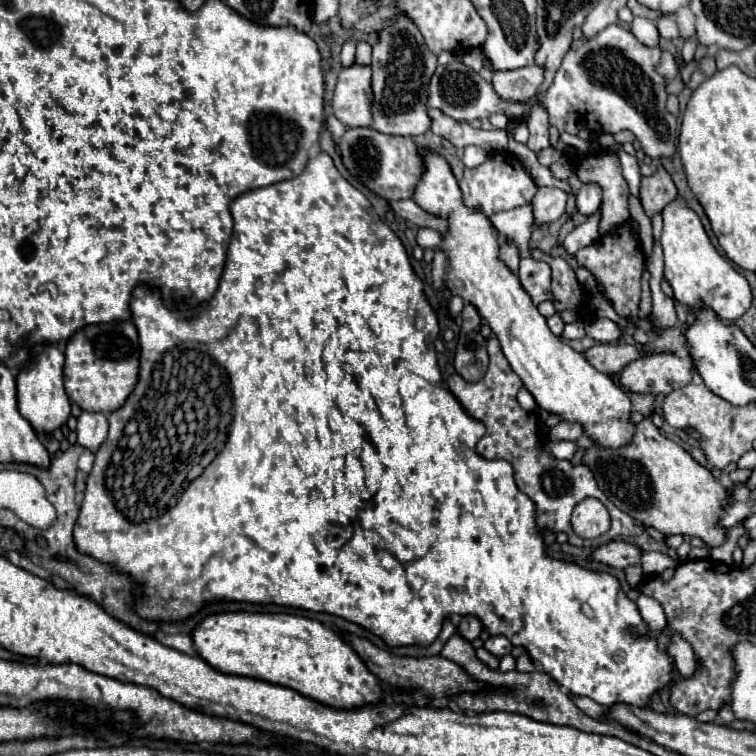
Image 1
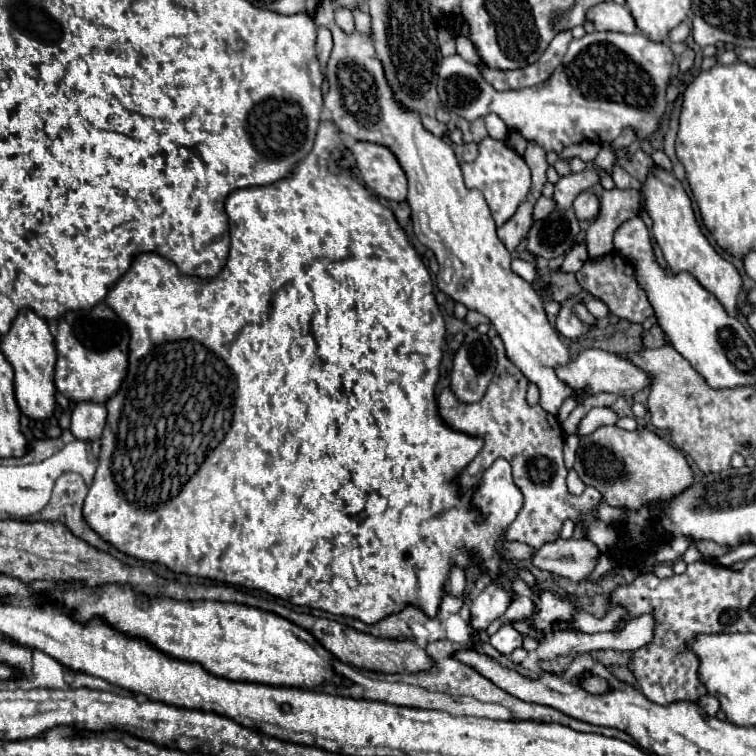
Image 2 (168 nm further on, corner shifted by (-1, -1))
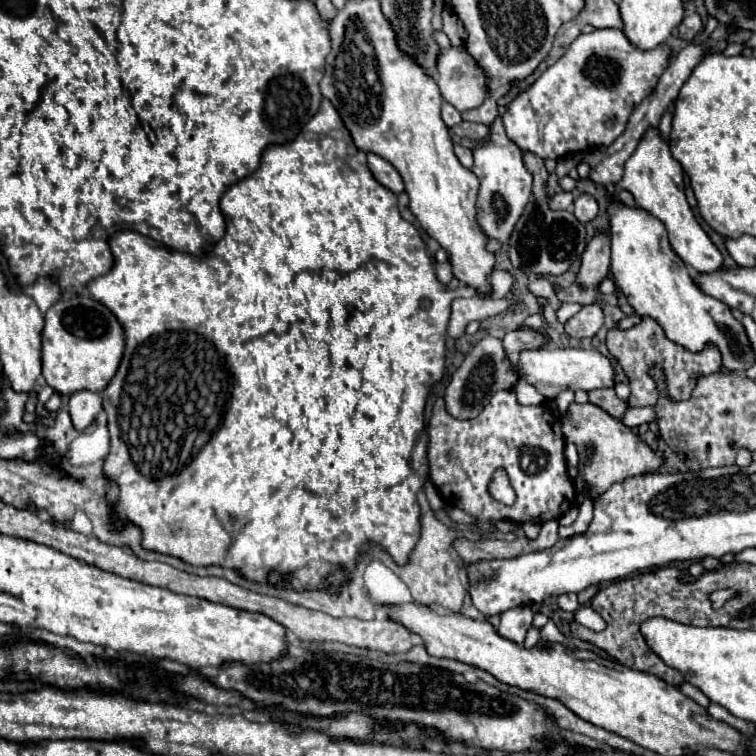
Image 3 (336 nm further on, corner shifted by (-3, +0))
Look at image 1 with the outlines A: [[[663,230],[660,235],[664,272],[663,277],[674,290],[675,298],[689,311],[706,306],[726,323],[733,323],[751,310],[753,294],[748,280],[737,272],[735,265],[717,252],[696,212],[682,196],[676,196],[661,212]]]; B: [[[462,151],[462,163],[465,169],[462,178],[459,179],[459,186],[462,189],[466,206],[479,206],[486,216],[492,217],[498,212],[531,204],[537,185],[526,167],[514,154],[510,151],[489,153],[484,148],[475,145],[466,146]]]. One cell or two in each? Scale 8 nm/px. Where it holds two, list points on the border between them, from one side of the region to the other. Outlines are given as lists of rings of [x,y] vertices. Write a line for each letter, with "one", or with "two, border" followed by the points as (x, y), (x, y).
A: one
B: two, border (489, 153), (487, 158), (478, 165), (465, 168)

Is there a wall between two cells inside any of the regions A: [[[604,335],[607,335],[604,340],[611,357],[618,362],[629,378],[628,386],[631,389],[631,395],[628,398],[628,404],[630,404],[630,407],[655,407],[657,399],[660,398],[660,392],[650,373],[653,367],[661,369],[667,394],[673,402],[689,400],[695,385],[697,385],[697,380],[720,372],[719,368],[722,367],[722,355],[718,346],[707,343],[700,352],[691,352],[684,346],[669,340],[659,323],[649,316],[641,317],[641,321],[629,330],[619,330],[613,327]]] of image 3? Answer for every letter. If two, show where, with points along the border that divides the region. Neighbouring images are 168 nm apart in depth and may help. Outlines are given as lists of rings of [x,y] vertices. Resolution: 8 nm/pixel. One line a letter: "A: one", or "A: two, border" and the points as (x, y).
A: one

